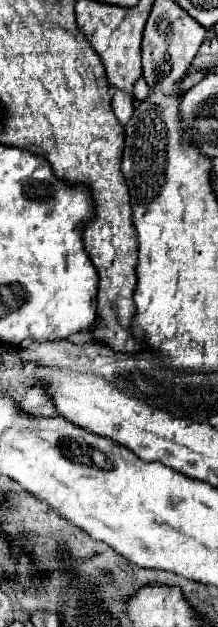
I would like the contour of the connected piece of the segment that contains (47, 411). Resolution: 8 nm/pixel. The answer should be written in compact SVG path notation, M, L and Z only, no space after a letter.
M39 386L29 388L25 400L19 406L21 410L25 410L27 416L35 416L35 418L49 418L55 414L55 406L51 398L47 398L47 394Z

